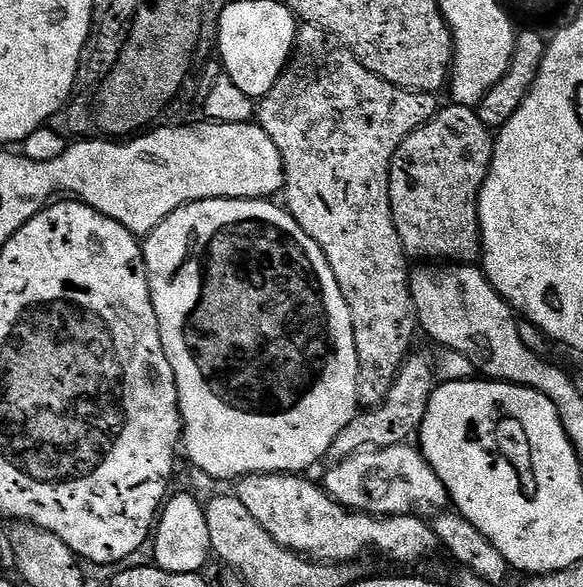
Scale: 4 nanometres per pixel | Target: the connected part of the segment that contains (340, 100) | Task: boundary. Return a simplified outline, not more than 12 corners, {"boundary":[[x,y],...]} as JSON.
{"boundary":[[314,23],[255,119],[351,309],[357,401],[419,335],[389,170],[438,96]]}

